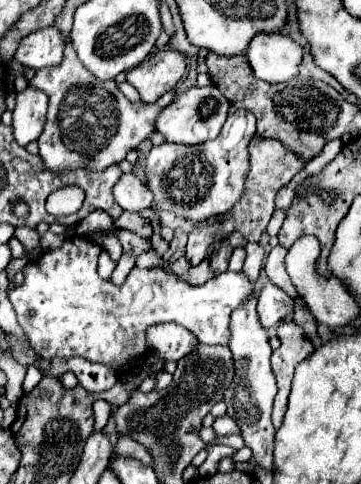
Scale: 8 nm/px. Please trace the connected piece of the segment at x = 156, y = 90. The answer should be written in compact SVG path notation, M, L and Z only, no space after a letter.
M175 49L151 53L139 67L127 73L127 81L139 91L145 103L155 103L163 93L171 91L183 77L187 67L185 55Z

